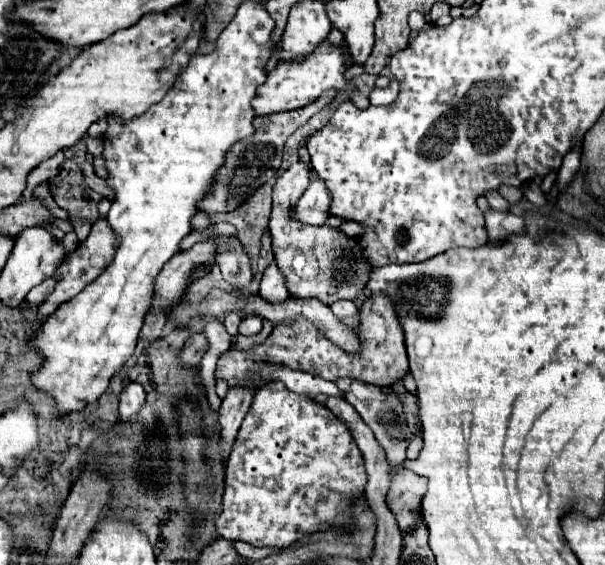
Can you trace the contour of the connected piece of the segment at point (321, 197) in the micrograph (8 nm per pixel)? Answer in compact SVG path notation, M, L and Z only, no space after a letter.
M314 179L306 193L294 203L294 219L302 221L304 225L322 225L328 215L330 193L320 179Z

